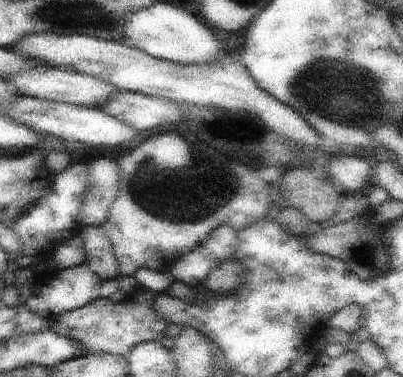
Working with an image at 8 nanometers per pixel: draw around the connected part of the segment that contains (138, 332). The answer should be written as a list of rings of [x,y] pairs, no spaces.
[[[136,287],[123,302],[112,302],[110,297],[99,297],[80,309],[63,313],[50,323],[50,330],[63,337],[74,339],[82,345],[80,356],[110,354],[127,357],[143,341],[157,341],[165,337],[169,323],[156,314],[153,304],[159,293],[144,287]]]

